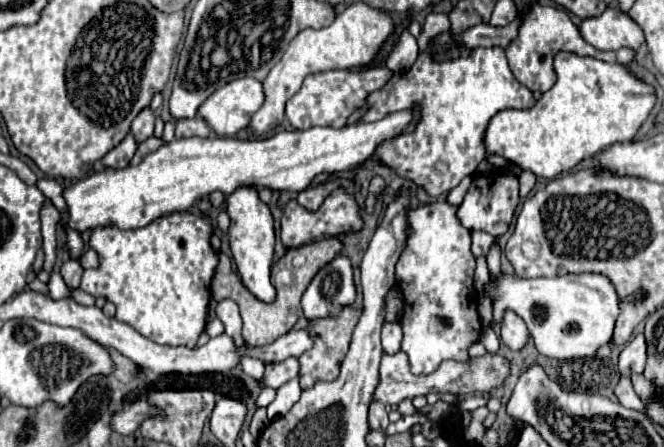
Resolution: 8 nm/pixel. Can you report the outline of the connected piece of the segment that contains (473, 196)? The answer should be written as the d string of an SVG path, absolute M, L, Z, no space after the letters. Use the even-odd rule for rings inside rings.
M495 172L491 176L475 174L473 184L471 184L463 204L459 206L457 216L467 230L479 228L479 230L485 230L491 236L499 238L501 234L505 234L509 230L517 202L519 202L519 180L517 180L517 176L511 176L507 172Z

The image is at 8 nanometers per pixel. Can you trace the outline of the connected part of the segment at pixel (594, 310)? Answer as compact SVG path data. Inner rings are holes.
M515 274L491 276L483 294L493 302L493 320L501 322L507 310L515 312L529 326L539 354L571 360L593 356L601 346L611 342L611 332L619 316L619 296L607 276L599 274L565 274L555 278L517 278Z

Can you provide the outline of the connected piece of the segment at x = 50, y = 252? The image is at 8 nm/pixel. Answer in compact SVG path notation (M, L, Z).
M47 200L47 204L43 206L41 212L41 232L43 232L43 252L45 252L45 262L43 262L43 270L51 272L53 264L55 264L55 232L57 232L57 224L59 224L61 216L57 212L57 208Z

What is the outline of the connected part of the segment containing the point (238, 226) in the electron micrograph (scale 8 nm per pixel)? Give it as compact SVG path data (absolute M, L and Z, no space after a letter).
M239 188L227 196L227 212L231 218L229 228L229 242L233 262L241 276L241 282L247 290L261 302L275 300L275 286L271 284L271 266L273 266L273 246L275 246L275 230L273 230L273 216L267 204L263 204L253 188Z

